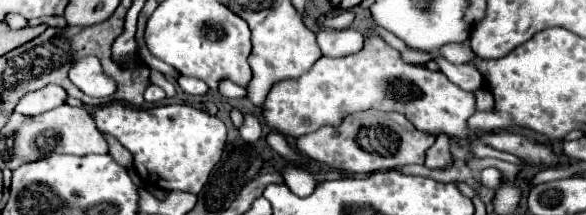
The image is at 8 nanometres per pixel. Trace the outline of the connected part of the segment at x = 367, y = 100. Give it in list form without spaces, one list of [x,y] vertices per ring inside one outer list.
[[[365,38],[363,48],[357,54],[343,58],[321,56],[309,72],[299,78],[281,80],[273,84],[263,102],[263,122],[283,136],[303,136],[317,132],[321,126],[341,124],[345,116],[363,110],[399,112],[415,128],[439,134],[447,132],[451,138],[467,138],[467,118],[475,114],[475,96],[461,88],[453,88],[443,72],[431,72],[425,66],[407,64],[401,52],[391,48],[383,38]]]

